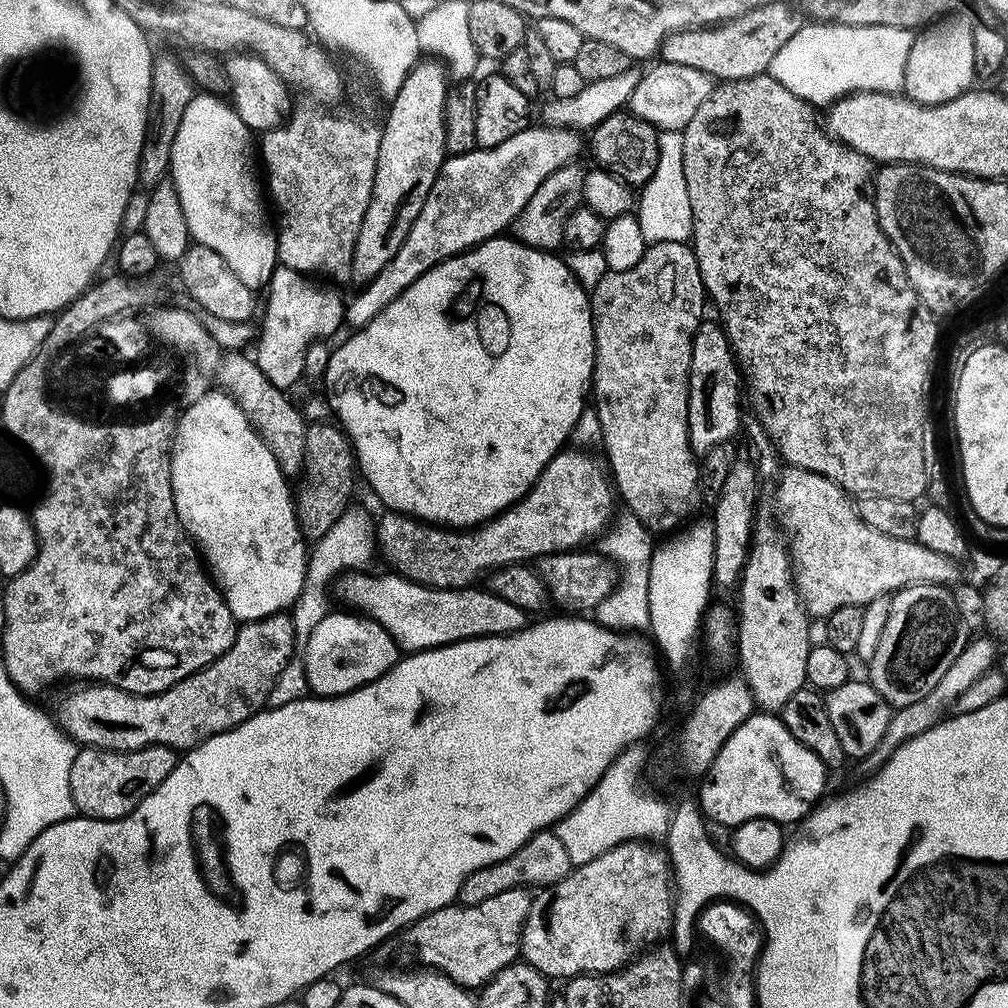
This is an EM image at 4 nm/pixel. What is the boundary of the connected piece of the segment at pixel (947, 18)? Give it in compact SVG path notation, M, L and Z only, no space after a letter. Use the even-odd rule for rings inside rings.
M949 11L947 14L941 15L939 20L933 20L915 37L913 45L910 46L909 57L906 61L903 91L908 99L915 104L935 106L957 100L962 93L973 87L972 80L977 79L976 63L974 62L974 34L972 33L977 26L977 21L972 20L970 13L960 11Z

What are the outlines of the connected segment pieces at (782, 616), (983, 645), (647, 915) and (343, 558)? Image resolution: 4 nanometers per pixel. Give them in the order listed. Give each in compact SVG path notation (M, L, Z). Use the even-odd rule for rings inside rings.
M760 540L751 545L748 550L748 558L744 562L744 570L738 581L738 593L740 592L740 612L738 608L738 615L734 620L734 649L740 655L740 668L738 668L739 675L743 676L746 686L752 695L752 703L759 711L769 714L779 713L782 706L786 706L786 701L794 694L798 694L798 690L805 687L806 684L806 654L811 650L813 641L808 640L808 623L810 617L804 610L804 605L800 602L800 596L796 592L796 581L794 573L790 567L787 559L779 560L780 555L785 555L786 548L783 543L780 544L776 540Z
M992 638L987 639L969 639L958 654L958 658L954 658L950 670L946 670L946 674L942 674L938 686L934 686L934 690L930 690L930 694L926 694L926 698L918 698L918 702L910 702L910 706L902 706L893 711L890 722L886 726L886 734L882 734L882 742L878 742L878 746L874 746L874 750L870 750L870 754L861 756L855 761L856 772L860 778L873 776L898 746L902 746L910 738L916 738L918 734L926 734L926 730L939 724L949 715L950 709L955 705L959 696L974 682L977 682L978 678L982 678L984 674L994 668L997 663L995 662L997 641Z
M643 839L628 840L614 846L610 850L606 850L604 854L599 854L598 858L594 858L593 861L573 867L568 876L559 880L557 884L550 884L547 888L539 889L539 891L533 895L530 914L526 918L524 929L520 935L520 956L522 957L523 963L534 966L543 976L549 978L555 978L555 976L571 978L581 974L614 972L618 968L623 968L626 964L631 964L633 959L639 957L649 946L659 945L661 941L663 941L660 939L662 939L663 936L667 937L672 930L674 881L667 851L665 851L663 847L655 848L655 846L657 846L655 843L645 842Z
M349 506L337 518L334 526L322 534L320 540L311 545L308 552L308 569L304 575L304 586L300 596L290 609L290 615L296 627L297 641L307 642L314 626L322 622L330 611L328 605L328 587L333 587L334 581L345 572L358 572L371 569L372 559L377 559L378 545L376 543L376 525L374 516L364 508Z

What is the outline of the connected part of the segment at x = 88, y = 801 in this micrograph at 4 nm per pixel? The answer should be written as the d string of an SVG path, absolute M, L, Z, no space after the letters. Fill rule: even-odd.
M161 744L133 752L81 747L74 766L70 766L70 794L76 812L89 820L123 820L166 779L170 770L174 770L177 759L177 749Z

